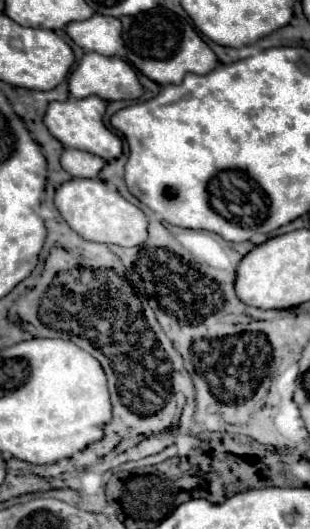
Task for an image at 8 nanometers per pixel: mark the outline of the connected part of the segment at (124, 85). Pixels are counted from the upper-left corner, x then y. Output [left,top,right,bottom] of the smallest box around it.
[69,52,143,100]

